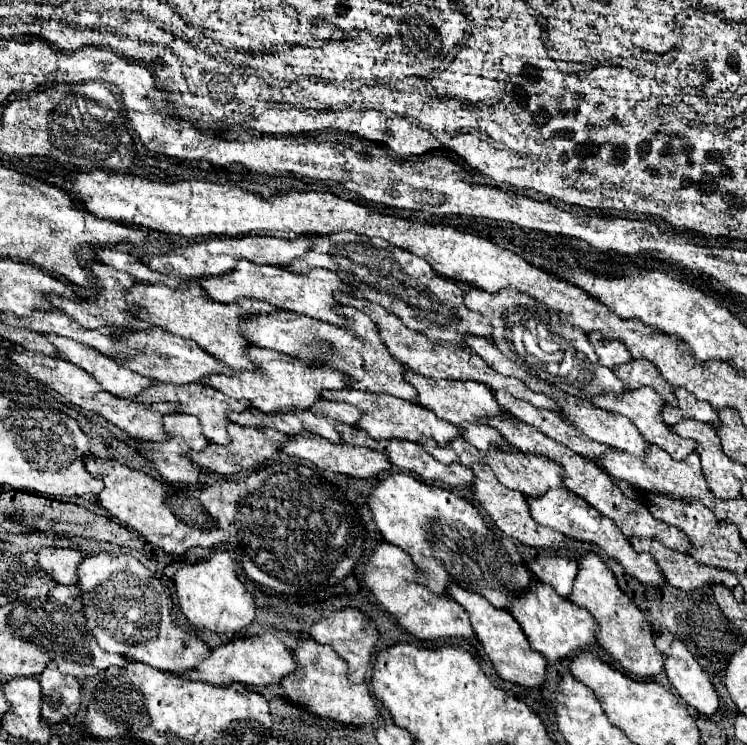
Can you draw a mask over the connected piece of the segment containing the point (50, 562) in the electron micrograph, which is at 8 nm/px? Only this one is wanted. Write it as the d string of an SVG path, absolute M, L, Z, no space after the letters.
M40 549L38 567L46 571L52 581L72 585L76 583L76 567L82 557L84 553L76 549Z

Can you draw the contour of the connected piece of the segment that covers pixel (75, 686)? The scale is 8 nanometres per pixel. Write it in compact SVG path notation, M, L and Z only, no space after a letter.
M50 661L44 673L40 675L40 685L50 713L54 709L56 715L62 715L62 717L76 715L80 705L80 683L76 677L62 675L56 663Z

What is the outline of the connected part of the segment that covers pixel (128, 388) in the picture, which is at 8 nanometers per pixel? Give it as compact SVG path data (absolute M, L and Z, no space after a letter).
M46 335L46 337L50 343L58 347L62 359L96 375L96 379L100 379L100 385L114 395L138 397L144 389L148 389L154 383L154 379L130 371L118 359L102 355L100 351L96 351L86 343L78 343L74 339L58 337L58 335Z

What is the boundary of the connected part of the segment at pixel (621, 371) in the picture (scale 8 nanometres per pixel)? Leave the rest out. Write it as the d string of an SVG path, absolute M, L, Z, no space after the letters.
M632 361L632 363L624 363L614 367L614 373L630 387L642 387L642 385L650 385L654 387L668 405L676 407L676 395L674 395L674 387L660 375L660 371L656 369L656 365L648 363L648 361Z

